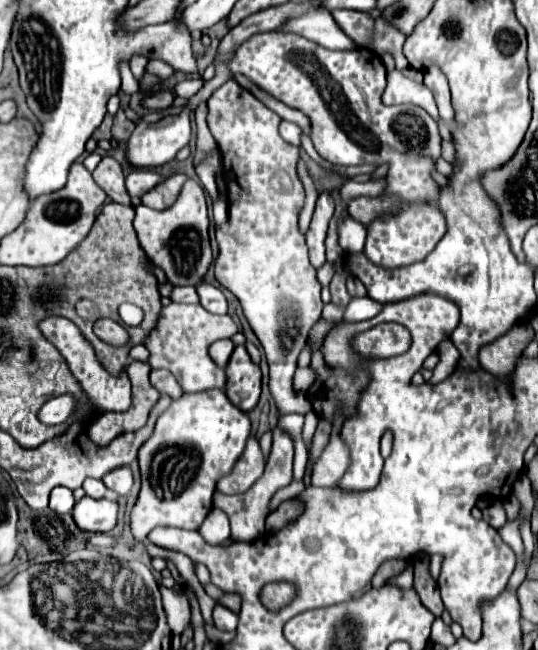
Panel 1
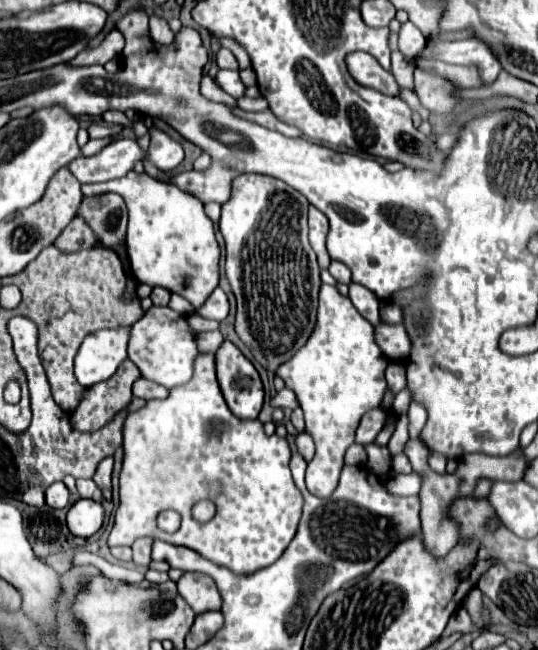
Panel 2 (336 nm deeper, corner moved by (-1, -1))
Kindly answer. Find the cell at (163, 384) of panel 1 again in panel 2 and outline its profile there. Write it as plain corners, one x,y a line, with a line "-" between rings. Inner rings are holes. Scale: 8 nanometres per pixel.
139,378
133,384
133,394
137,398
145,398
145,400
153,400
153,398
167,398
169,390
157,382
151,382
147,378

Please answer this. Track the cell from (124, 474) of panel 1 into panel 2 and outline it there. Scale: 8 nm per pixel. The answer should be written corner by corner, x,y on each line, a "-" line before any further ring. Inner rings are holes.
105,458
93,476
93,480
101,488
105,500
111,500
111,472
113,472
113,458

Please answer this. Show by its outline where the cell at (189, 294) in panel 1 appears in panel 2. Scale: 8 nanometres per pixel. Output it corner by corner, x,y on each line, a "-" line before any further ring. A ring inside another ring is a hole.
153,288
153,292
151,292
151,300
155,306
167,306
169,298
171,298
171,292
165,288

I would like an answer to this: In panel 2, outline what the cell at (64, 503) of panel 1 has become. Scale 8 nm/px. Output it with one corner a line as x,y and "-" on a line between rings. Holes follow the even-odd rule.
55,482
47,488
45,492
45,500
47,500
47,506
51,508
65,508
69,504
69,490
63,482

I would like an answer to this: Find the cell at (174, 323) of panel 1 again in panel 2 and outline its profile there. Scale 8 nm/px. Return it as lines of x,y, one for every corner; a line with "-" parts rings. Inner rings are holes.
151,306
145,316
131,326
129,360
141,370
147,380
175,388
187,384
193,376
193,364
199,354
195,338
197,332
189,326
185,314
179,314
169,306

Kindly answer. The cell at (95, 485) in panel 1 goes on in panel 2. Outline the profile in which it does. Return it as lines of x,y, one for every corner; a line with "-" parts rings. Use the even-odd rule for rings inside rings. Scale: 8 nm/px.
77,480
77,490
81,498
88,498
102,503
105,499
93,480

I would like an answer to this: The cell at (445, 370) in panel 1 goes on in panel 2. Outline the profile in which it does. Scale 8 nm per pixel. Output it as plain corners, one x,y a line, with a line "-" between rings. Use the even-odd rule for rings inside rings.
406,413
401,414
399,420
397,420
397,428
395,428
395,432
393,432
393,436
391,436
389,444
387,444
391,456
403,452
407,440
409,440
409,430
407,430
407,426
409,426
409,418

